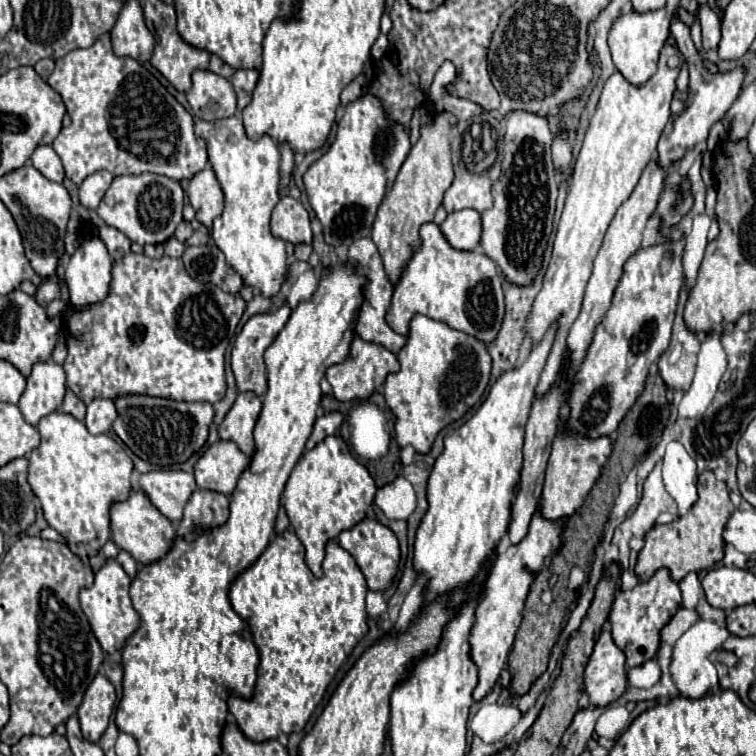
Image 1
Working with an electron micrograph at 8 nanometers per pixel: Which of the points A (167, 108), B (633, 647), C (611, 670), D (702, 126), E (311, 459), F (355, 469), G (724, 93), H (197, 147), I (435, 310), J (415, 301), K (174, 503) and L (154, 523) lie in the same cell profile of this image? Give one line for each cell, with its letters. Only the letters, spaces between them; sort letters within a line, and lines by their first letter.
A H
B
C
D G
E F
I J
K
L

